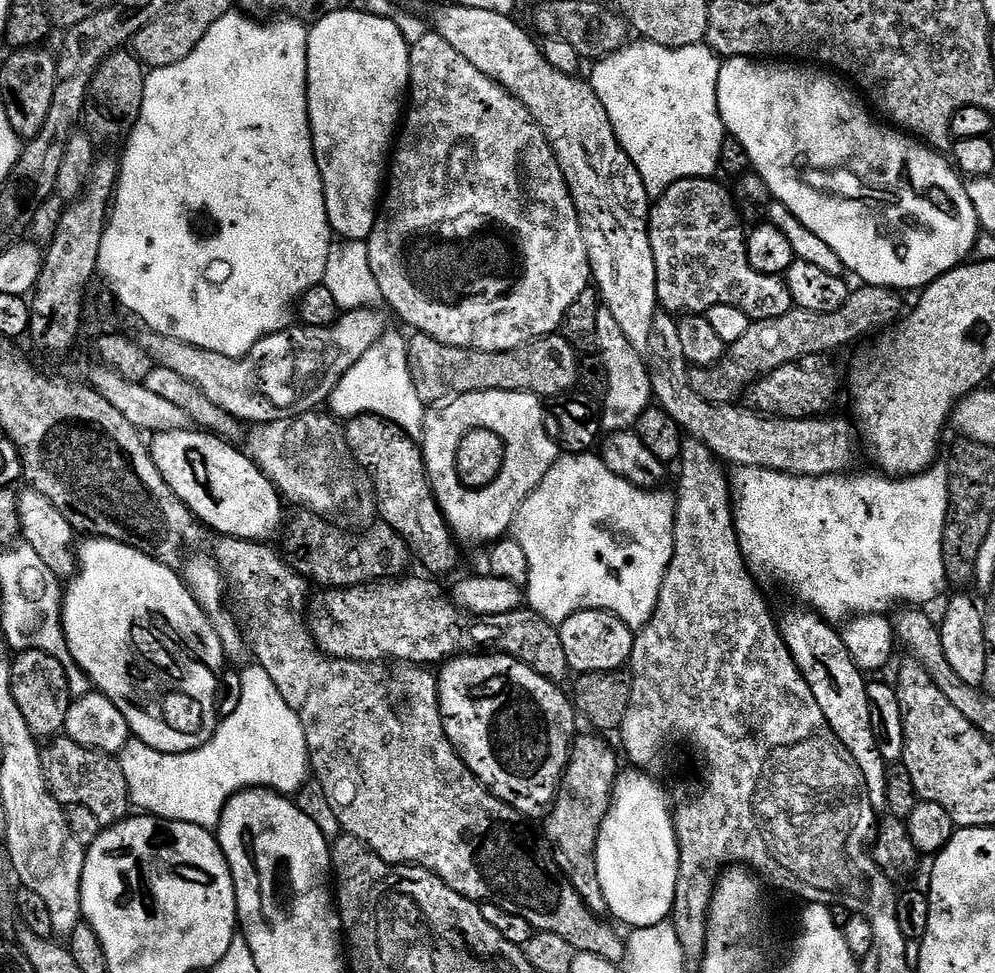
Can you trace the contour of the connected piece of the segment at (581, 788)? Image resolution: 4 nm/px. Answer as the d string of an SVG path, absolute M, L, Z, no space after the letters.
M591 735L575 737L568 754L568 765L560 777L560 787L556 789L556 798L543 821L542 836L561 875L572 884L591 914L604 918L609 911L602 886L596 881L596 843L602 822L608 817L608 808L612 805L618 771L615 754L600 741L603 739L599 735Z

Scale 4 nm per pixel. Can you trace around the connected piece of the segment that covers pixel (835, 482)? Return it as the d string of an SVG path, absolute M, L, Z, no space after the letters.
M944 462L933 463L925 472L916 476L893 478L887 474L880 476L848 476L852 474L837 474L834 476L788 476L785 472L775 472L765 468L735 469L736 477L730 480L730 495L732 498L732 515L736 521L736 536L740 539L740 551L749 565L757 564L765 568L772 576L785 580L802 599L805 605L811 606L820 616L851 617L853 614L884 614L891 604L893 606L928 606L931 600L936 600L948 580L948 568L944 563L944 527L948 521L948 466Z

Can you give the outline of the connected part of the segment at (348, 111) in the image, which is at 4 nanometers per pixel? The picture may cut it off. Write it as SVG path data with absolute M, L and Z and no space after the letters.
M365 10L352 11L331 12L308 28L308 126L314 158L324 183L329 226L344 240L367 241L374 230L390 153L406 108L412 49L395 19L375 16Z

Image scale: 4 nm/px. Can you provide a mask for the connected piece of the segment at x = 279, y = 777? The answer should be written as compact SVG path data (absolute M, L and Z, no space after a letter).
M258 663L249 664L249 668L240 676L240 697L236 700L236 709L221 724L219 721L215 725L214 731L200 747L189 752L159 752L132 738L118 753L131 803L135 807L137 804L141 813L215 830L220 826L220 815L226 802L237 792L246 788L266 788L281 794L293 794L310 780L306 734L298 714L289 706L286 698L278 694L278 686L274 686L270 674L266 674Z

